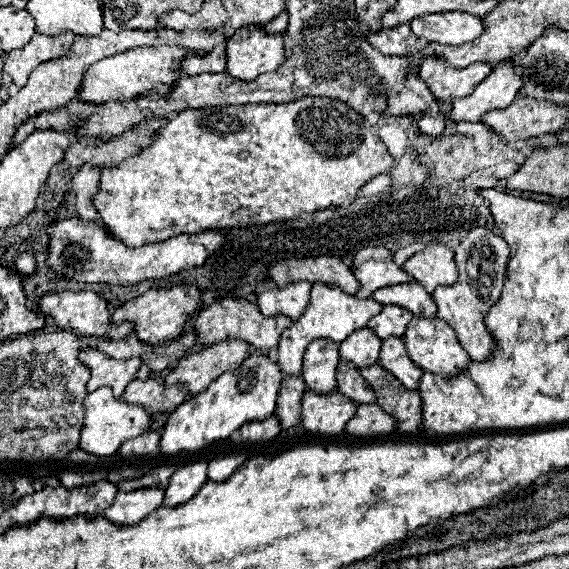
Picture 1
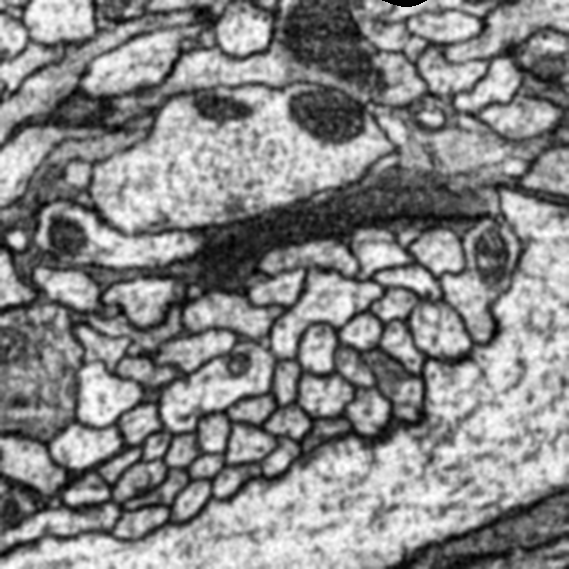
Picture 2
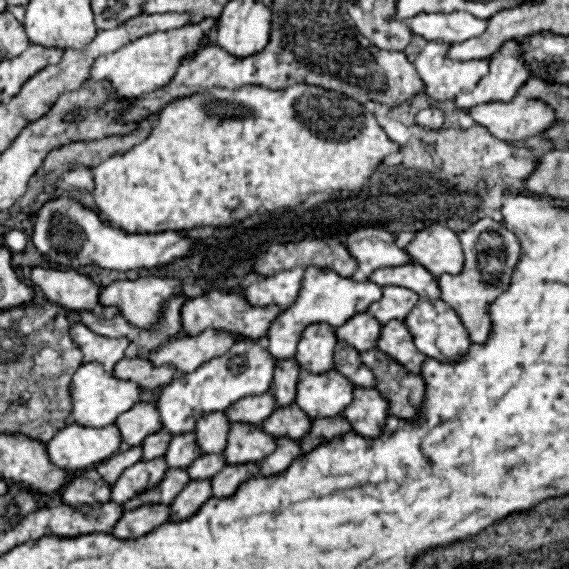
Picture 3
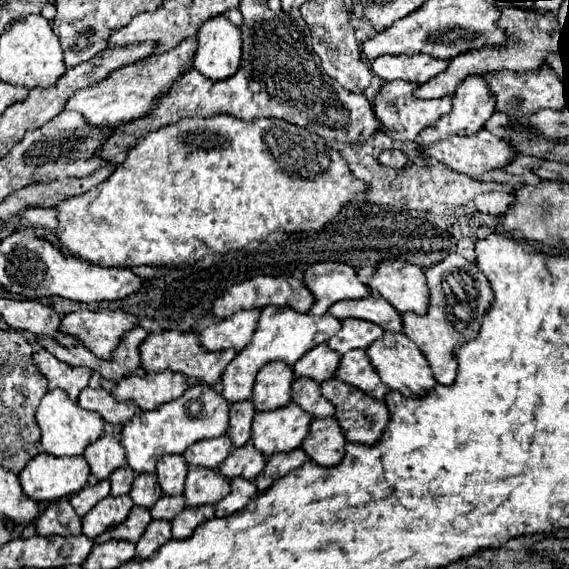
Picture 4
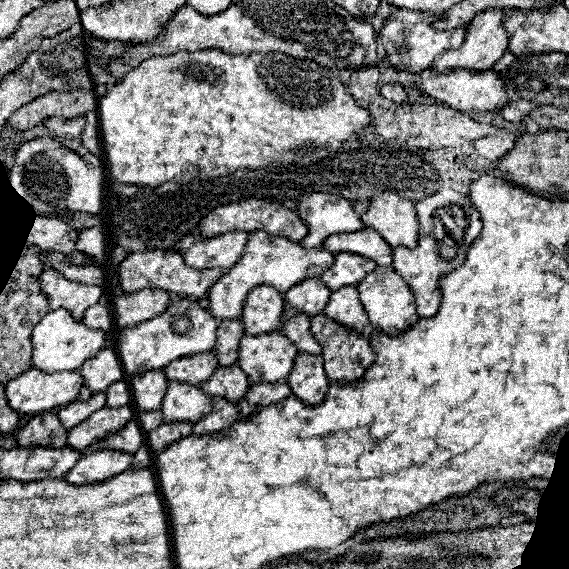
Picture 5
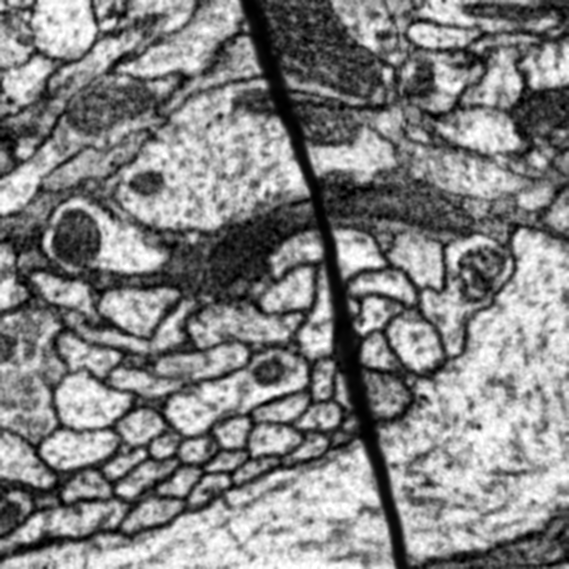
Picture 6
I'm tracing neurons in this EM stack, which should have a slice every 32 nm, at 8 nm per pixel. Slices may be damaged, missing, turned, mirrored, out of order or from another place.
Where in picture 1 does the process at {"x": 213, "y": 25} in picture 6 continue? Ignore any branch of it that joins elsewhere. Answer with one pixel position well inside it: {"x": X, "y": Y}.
{"x": 127, "y": 76}

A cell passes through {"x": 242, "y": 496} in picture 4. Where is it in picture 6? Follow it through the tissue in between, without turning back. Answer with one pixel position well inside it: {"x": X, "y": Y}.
{"x": 315, "y": 445}

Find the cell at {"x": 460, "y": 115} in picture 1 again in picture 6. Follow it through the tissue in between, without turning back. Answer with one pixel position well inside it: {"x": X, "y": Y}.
{"x": 504, "y": 84}

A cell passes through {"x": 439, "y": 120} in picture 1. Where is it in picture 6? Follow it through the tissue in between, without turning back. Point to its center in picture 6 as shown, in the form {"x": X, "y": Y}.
{"x": 420, "y": 135}

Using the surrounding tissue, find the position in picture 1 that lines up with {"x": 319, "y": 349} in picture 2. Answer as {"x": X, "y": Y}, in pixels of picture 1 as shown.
{"x": 321, "y": 364}

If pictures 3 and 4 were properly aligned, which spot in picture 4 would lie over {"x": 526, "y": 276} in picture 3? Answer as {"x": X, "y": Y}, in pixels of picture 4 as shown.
{"x": 497, "y": 325}

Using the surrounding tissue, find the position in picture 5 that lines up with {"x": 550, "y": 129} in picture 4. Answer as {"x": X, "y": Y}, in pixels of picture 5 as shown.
{"x": 558, "y": 75}

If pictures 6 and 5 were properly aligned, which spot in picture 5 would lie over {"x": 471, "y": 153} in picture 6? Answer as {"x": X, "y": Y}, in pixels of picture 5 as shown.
{"x": 443, "y": 107}

